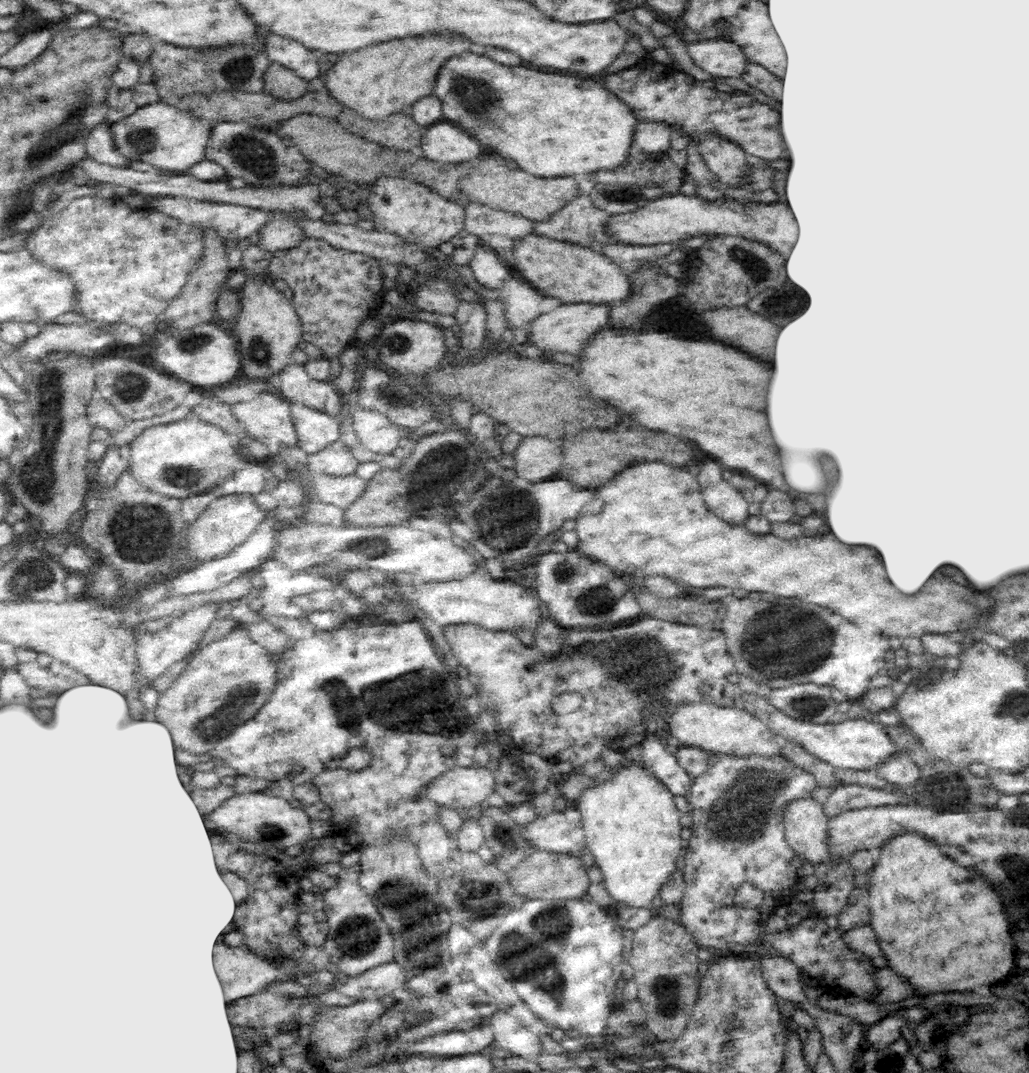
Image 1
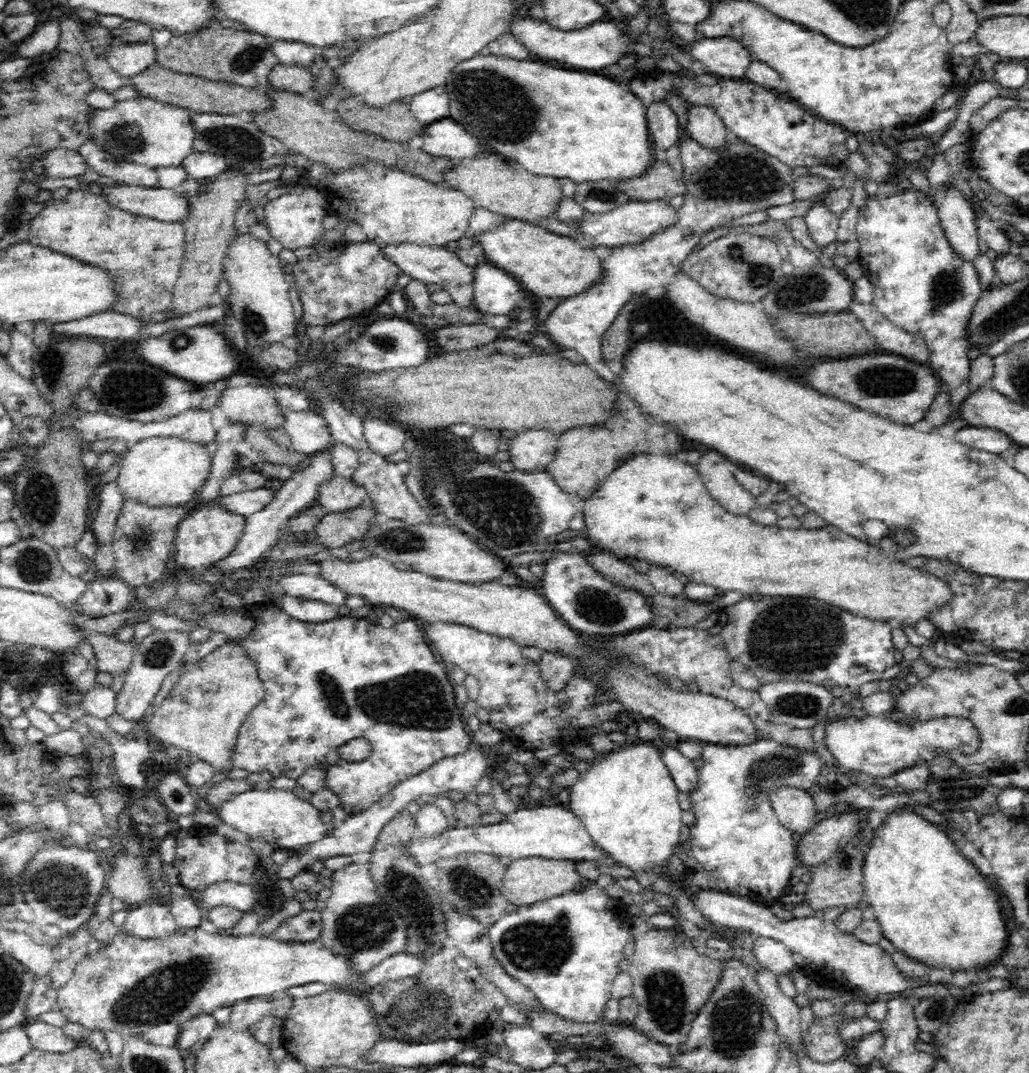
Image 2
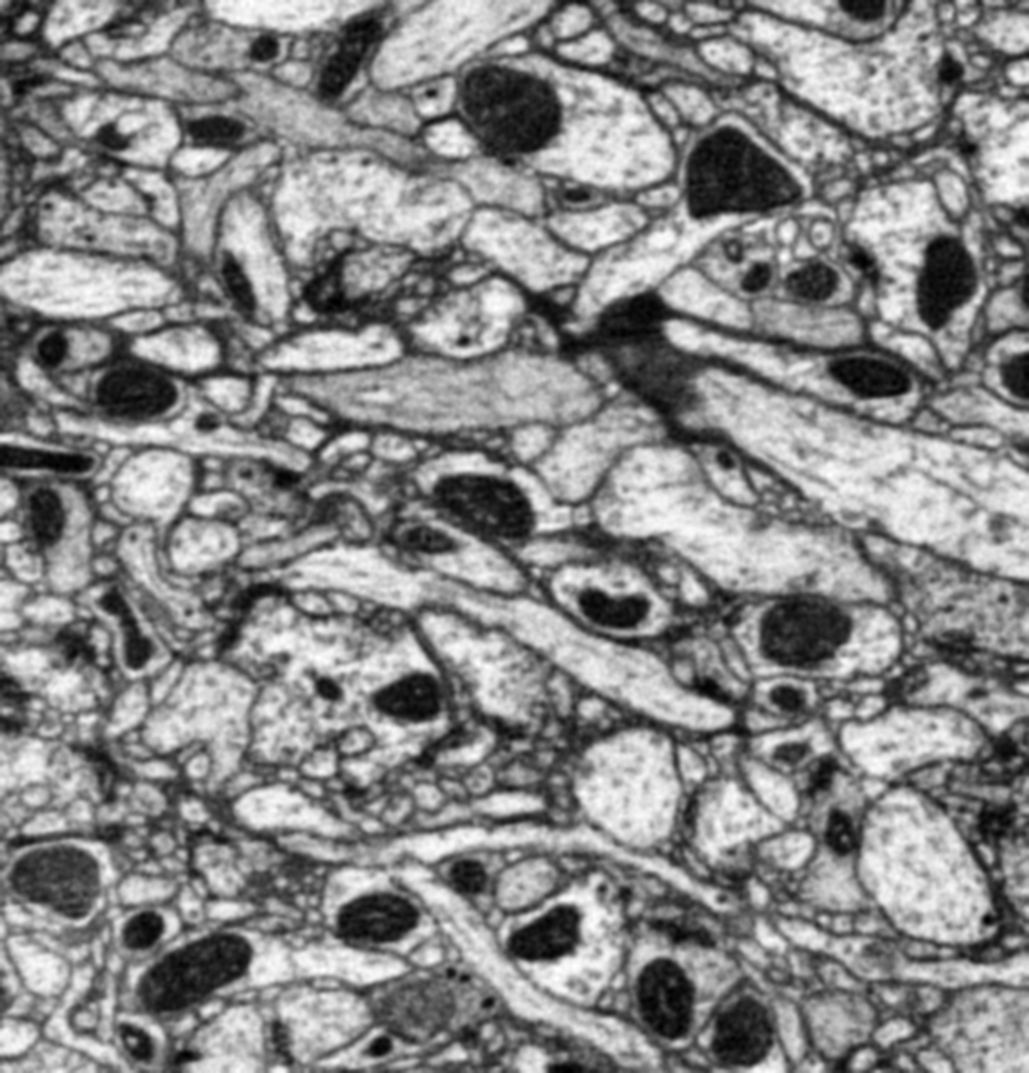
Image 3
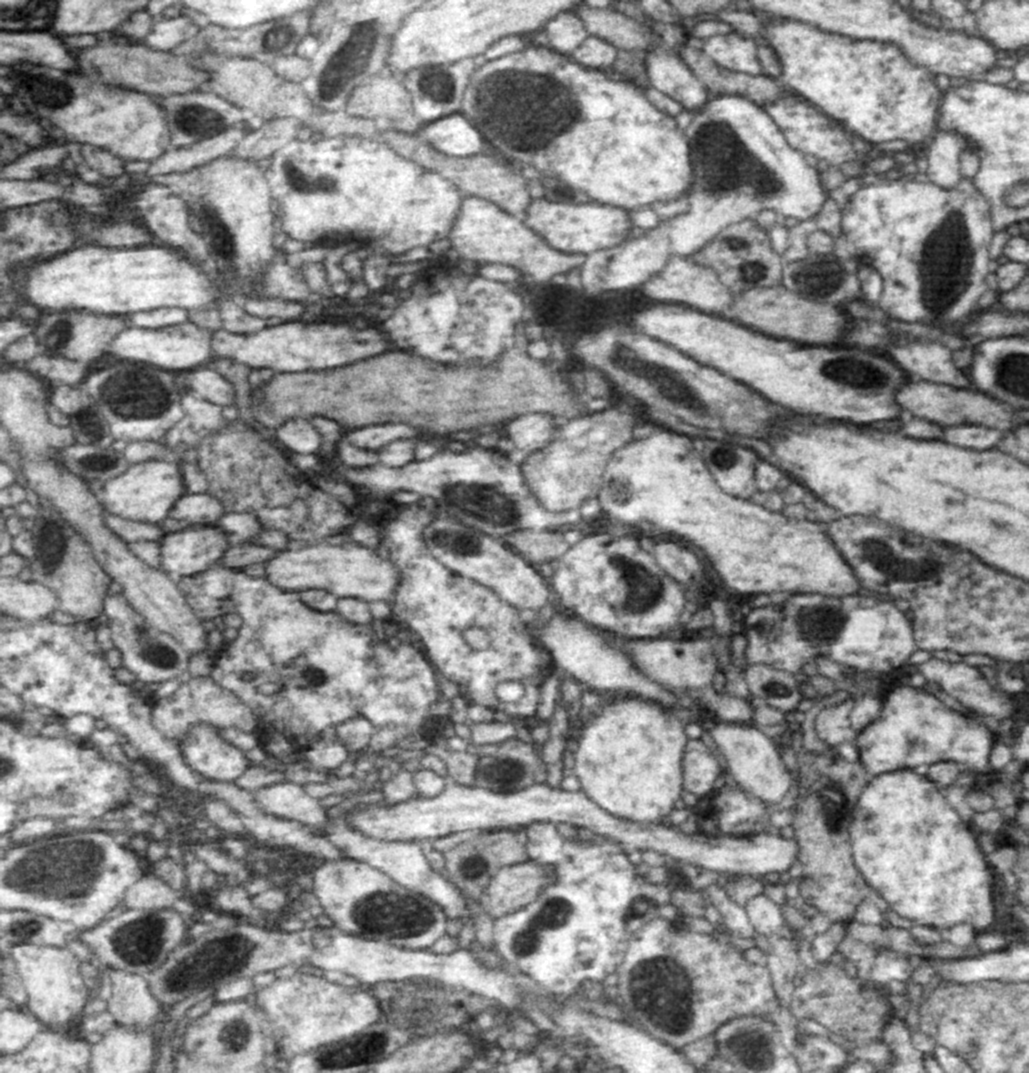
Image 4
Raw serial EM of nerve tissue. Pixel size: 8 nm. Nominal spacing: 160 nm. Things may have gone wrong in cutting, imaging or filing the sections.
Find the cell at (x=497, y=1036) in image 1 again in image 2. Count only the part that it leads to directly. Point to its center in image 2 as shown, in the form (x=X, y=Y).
(x=530, y=1051)

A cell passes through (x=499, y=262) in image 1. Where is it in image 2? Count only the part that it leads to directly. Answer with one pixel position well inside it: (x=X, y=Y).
(x=495, y=293)

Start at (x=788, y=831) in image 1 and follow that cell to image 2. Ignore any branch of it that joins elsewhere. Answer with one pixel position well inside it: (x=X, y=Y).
(x=795, y=810)

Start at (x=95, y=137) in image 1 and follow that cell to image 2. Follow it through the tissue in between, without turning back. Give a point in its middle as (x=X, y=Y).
(x=129, y=174)

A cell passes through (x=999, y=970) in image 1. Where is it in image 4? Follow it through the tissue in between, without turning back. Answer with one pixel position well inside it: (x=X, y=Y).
(x=907, y=841)

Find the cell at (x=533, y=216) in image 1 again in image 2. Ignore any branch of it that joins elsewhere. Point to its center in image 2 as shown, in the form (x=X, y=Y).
(x=500, y=189)

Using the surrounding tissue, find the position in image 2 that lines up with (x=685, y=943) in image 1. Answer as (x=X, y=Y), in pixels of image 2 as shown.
(x=685, y=943)

